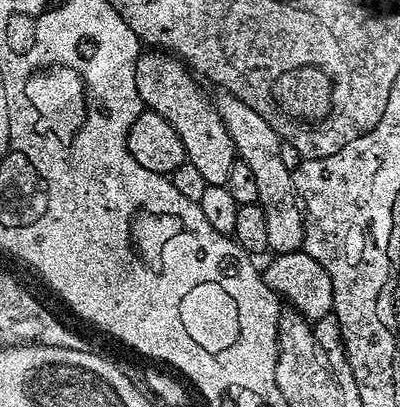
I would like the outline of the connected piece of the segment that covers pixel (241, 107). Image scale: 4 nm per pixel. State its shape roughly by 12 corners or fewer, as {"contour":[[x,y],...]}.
{"contour":[[214,97],[235,155],[257,181],[272,253],[303,246],[285,145],[253,106]]}

